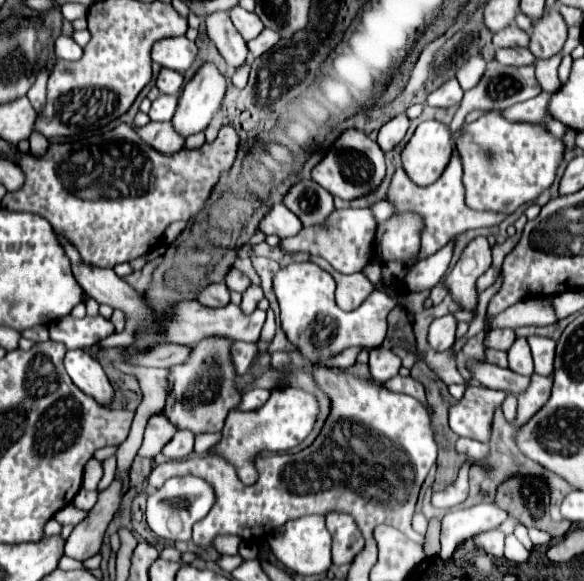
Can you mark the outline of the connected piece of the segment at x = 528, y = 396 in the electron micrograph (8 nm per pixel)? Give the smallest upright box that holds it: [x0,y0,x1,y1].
[516,375,554,425]

